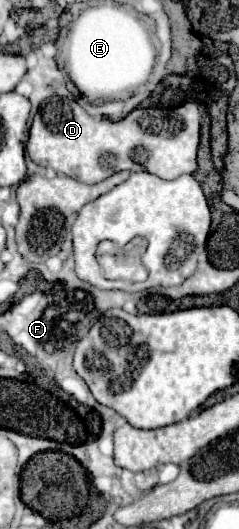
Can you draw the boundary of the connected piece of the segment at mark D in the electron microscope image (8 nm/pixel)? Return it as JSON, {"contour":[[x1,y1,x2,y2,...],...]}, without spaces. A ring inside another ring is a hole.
{"contour":[[48,98,36,112,26,152,38,166,50,166,56,174,70,176,82,184,98,184,108,176,130,170,150,172,162,180,174,180,196,170,196,148,200,132,198,102,186,102,178,108,136,108,126,118,112,122,92,118,74,98]]}

